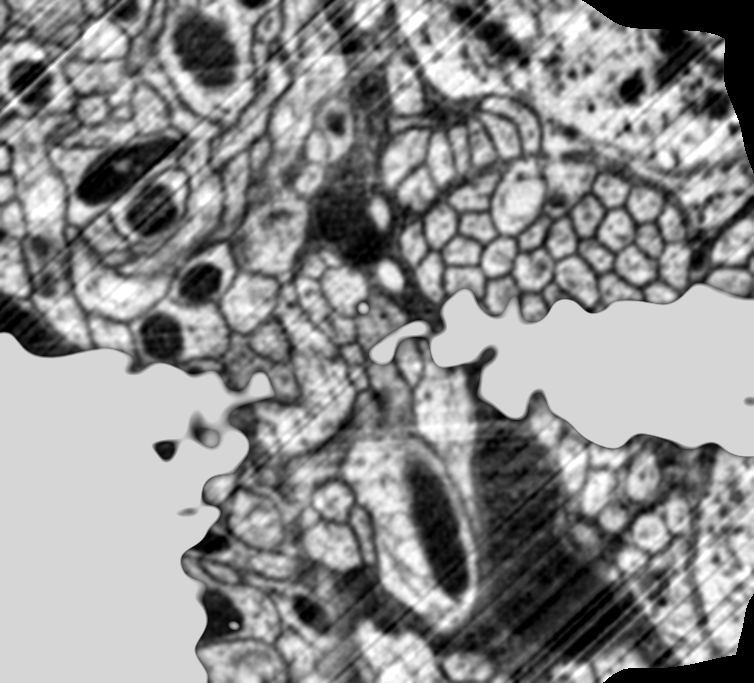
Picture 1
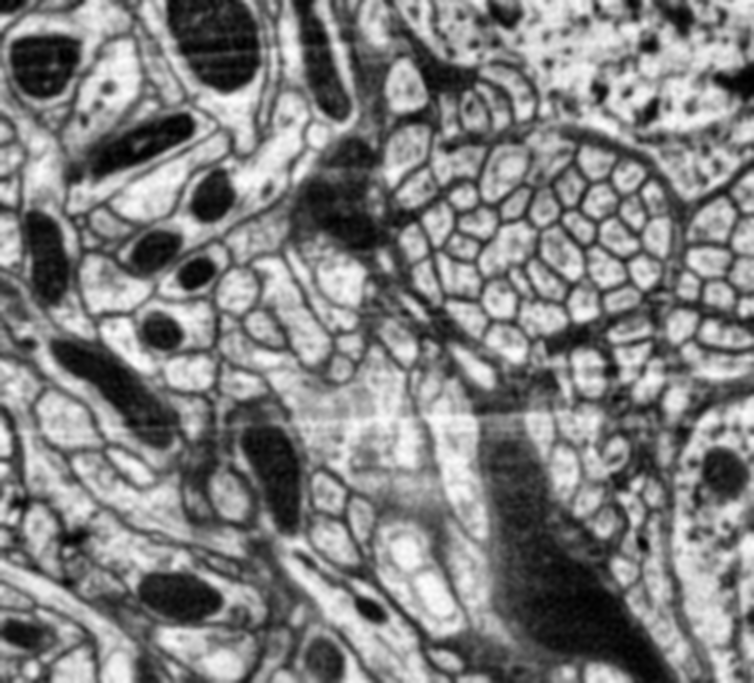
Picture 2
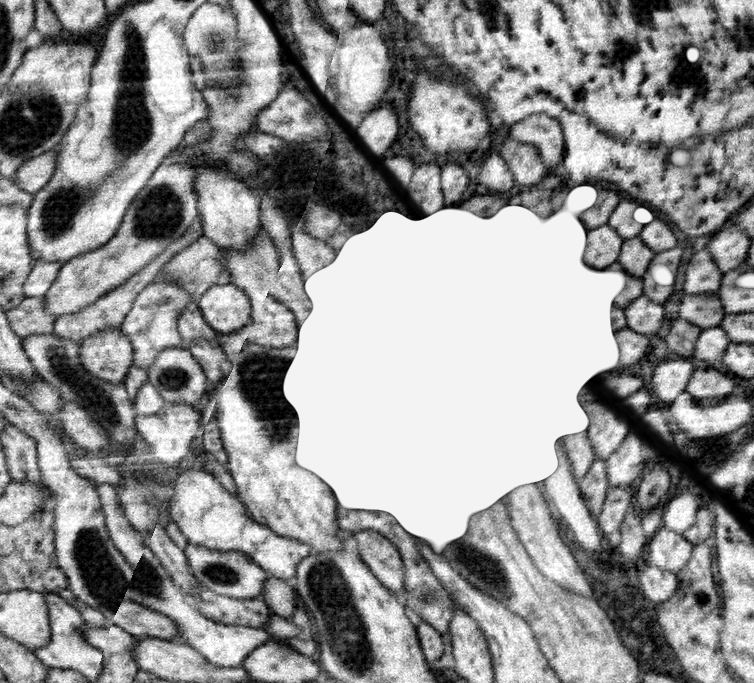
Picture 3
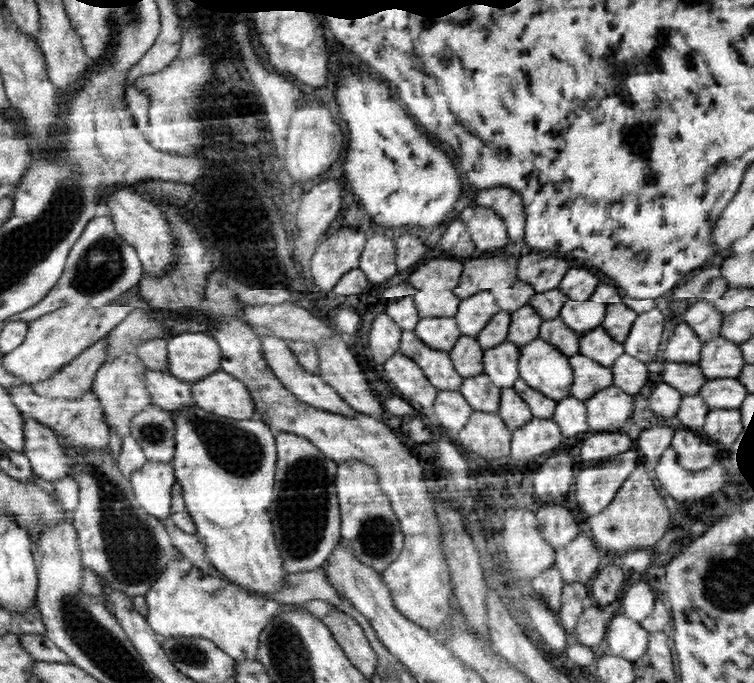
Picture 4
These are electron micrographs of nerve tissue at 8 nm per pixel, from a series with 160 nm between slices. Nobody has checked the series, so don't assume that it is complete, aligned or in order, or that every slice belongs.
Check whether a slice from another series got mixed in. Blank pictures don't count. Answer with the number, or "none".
none

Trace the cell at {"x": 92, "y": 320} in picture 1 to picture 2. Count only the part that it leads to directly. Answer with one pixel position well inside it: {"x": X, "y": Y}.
{"x": 118, "y": 334}

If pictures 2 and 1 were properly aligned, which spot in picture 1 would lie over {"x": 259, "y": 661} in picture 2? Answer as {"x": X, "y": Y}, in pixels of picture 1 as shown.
{"x": 274, "y": 675}

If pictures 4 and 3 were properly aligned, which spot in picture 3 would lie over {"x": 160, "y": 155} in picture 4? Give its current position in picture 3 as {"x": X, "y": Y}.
{"x": 218, "y": 103}

